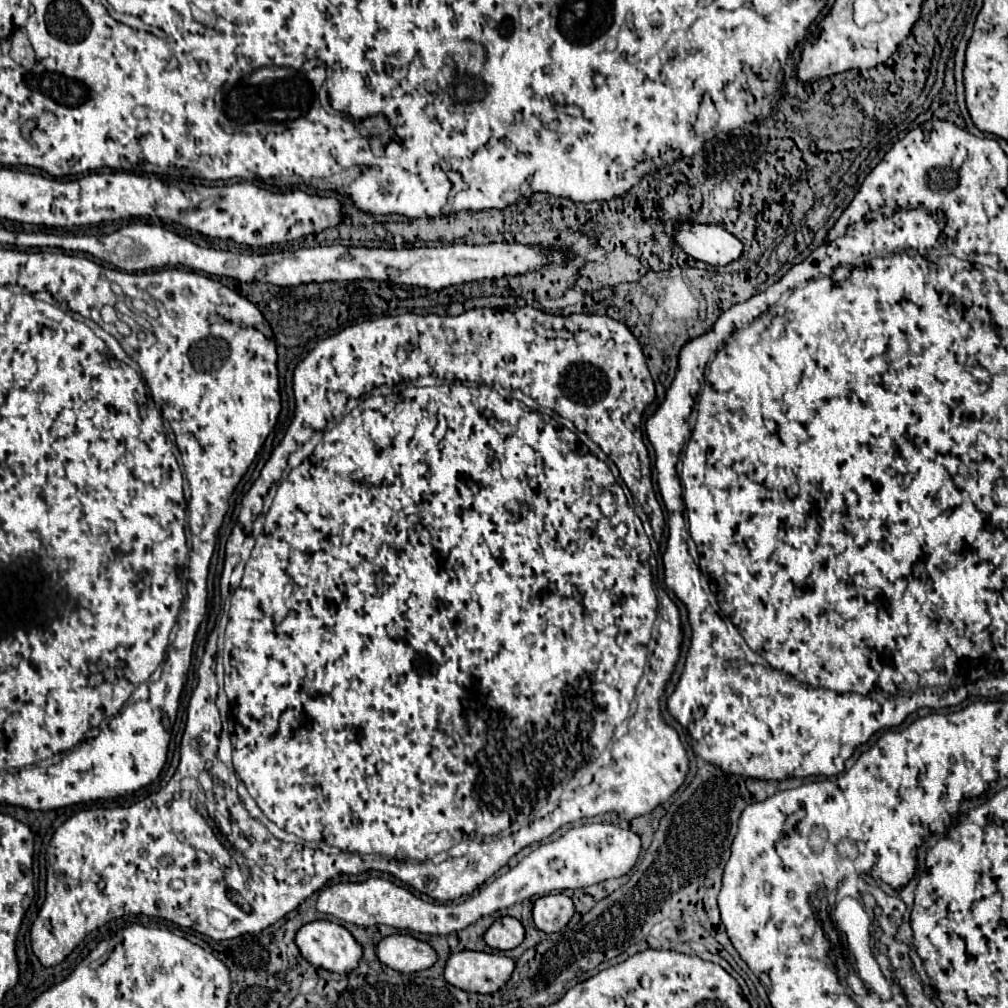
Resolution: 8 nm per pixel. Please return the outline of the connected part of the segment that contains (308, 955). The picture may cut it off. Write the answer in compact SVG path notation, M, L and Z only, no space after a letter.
M333 921L305 923L295 935L295 943L309 963L333 973L351 971L361 959L361 945Z

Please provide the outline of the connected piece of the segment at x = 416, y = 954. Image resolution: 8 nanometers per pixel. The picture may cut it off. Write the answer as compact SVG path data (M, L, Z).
M389 935L383 937L377 945L377 957L383 965L401 971L401 973L413 973L427 969L435 963L437 953L431 949L429 943L419 941L411 935Z

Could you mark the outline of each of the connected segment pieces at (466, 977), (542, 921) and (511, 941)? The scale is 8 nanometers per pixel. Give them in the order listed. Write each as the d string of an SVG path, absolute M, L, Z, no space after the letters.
M459 951L449 955L443 977L449 985L469 993L495 993L513 973L513 959L501 953Z
M551 893L539 897L533 905L533 921L545 933L555 933L563 929L573 913L575 913L573 901L563 893Z
M515 917L497 919L483 935L485 943L493 949L499 949L499 951L513 949L513 947L521 945L523 937L525 937L525 929Z

